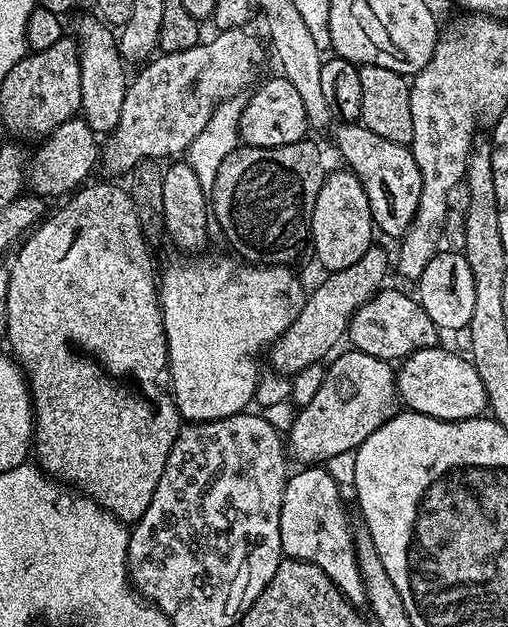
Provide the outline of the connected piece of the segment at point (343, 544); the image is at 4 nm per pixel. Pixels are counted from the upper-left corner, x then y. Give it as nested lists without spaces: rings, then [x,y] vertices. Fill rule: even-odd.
[[[309,464],[298,474],[290,473],[285,479],[283,492],[283,508],[279,512],[279,536],[281,552],[285,558],[294,558],[307,564],[315,564],[315,568],[323,568],[327,576],[339,588],[339,592],[351,605],[361,608],[366,605],[363,576],[356,562],[356,548],[353,543],[354,527],[349,526],[349,514],[345,511],[345,502],[341,499],[342,487],[329,474],[328,469],[317,464]]]

